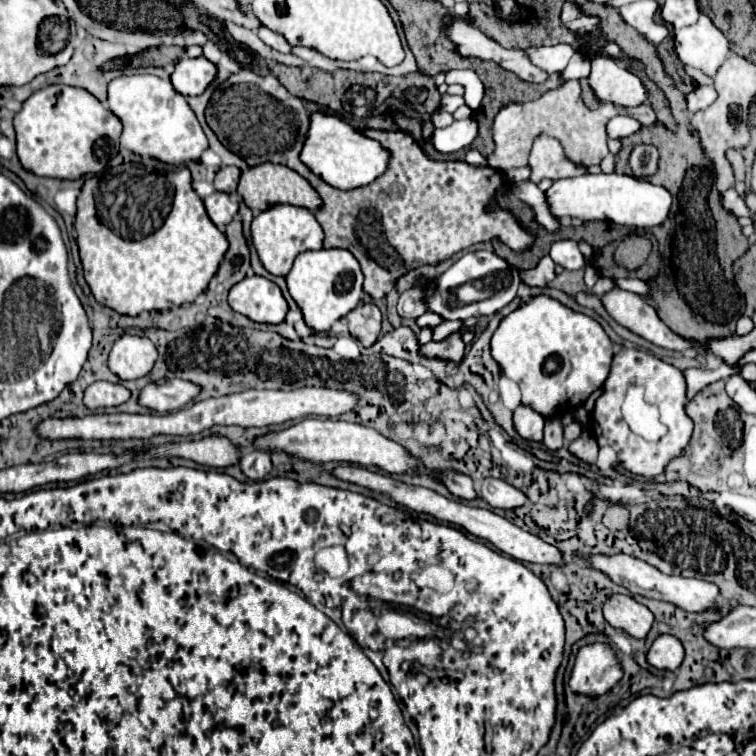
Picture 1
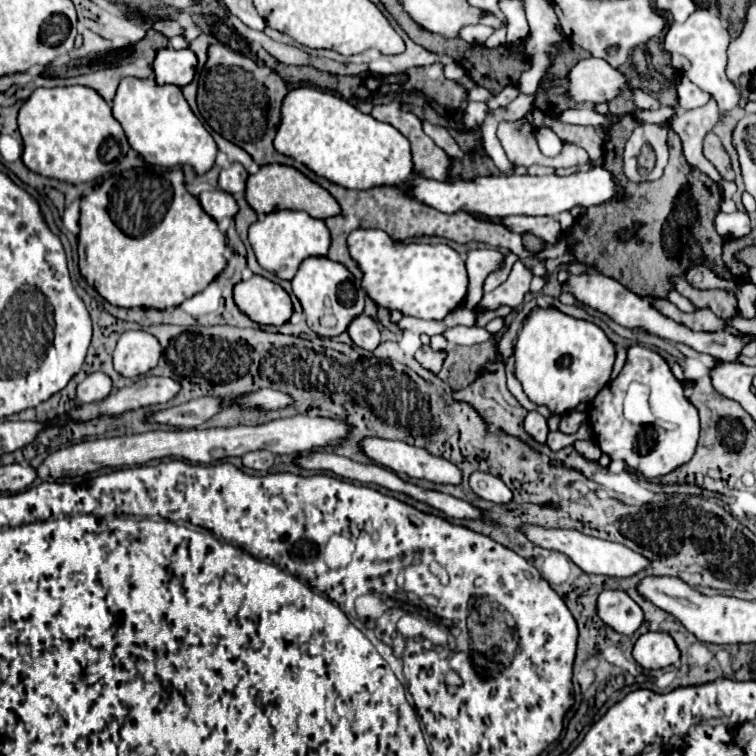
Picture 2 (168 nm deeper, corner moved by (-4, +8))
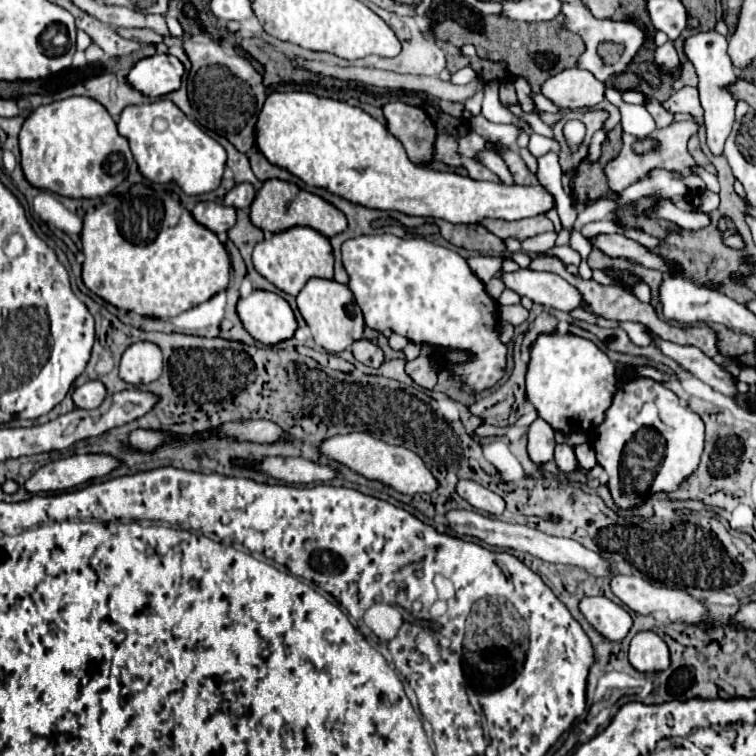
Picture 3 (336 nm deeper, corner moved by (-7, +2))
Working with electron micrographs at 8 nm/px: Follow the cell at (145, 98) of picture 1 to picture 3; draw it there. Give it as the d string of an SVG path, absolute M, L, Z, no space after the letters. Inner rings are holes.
M171 100L127 106L119 120L119 134L129 140L135 162L139 162L139 172L151 182L175 182L189 196L211 192L221 184L227 160L223 146L199 124L189 120ZM157 120L163 120L163 130L155 128Z

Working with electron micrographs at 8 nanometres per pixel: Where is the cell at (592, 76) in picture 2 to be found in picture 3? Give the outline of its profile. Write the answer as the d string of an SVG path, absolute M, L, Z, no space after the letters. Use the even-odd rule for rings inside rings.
M581 68L563 70L541 86L541 94L563 110L593 108L605 96L605 84Z

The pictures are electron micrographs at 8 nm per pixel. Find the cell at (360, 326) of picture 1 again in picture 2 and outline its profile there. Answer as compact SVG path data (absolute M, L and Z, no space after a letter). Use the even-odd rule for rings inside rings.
M360 314L356 316L356 320L352 320L352 324L348 326L348 334L356 346L366 348L366 350L374 350L380 344L378 324L374 318L366 314Z

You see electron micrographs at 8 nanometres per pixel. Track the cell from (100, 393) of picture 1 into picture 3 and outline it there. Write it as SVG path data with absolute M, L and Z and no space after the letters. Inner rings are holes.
M89 380L83 386L75 388L73 402L77 408L97 408L107 396L105 386L99 380Z

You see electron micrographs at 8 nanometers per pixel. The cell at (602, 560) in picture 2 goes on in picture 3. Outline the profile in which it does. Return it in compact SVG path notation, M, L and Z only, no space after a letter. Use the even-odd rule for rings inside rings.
M449 510L445 514L445 524L451 530L455 530L459 536L471 536L471 538L477 538L477 540L489 544L489 546L499 546L499 548L511 548L511 550L527 552L527 554L531 554L535 558L541 558L545 562L581 566L587 572L591 572L593 576L611 576L609 562L605 562L599 552L587 550L585 546L581 546L579 542L569 540L569 538L547 536L541 530L535 530L535 528L529 528L529 526L521 526L521 524L509 524L509 522L503 522L503 520L493 518L493 516L481 516L475 510Z

